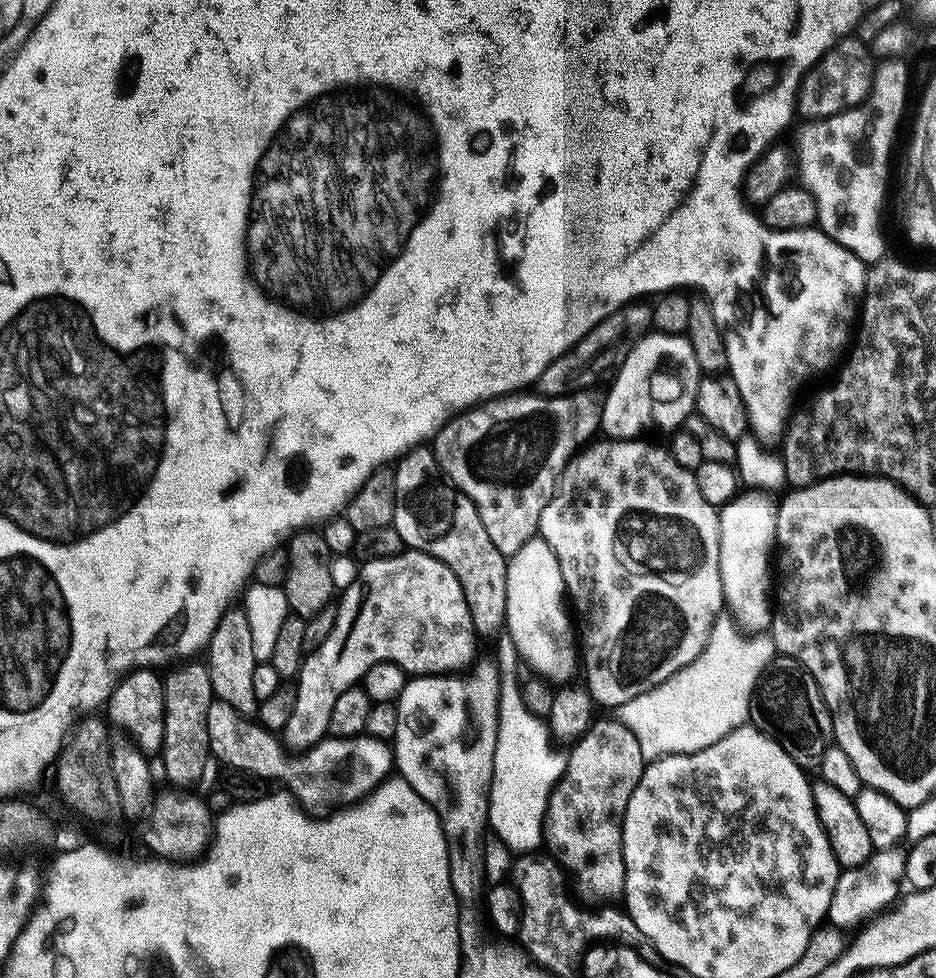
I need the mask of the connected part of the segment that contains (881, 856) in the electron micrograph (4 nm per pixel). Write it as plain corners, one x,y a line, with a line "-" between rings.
876,850
862,866
843,869
830,898
827,919
837,927
847,928
846,926
863,923
867,918
881,913
901,895
900,884
902,888
905,870
906,855
900,850

